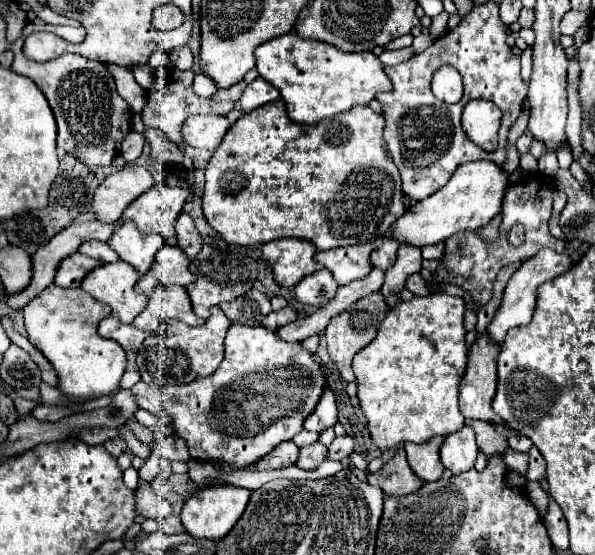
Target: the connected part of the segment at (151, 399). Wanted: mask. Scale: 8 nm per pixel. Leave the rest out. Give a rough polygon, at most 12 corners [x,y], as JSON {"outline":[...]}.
{"outline":[[138,382],[138,406],[150,412],[162,410],[162,400],[144,382]]}

